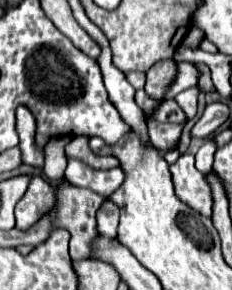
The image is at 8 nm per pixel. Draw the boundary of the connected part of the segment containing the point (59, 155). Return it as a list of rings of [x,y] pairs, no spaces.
[[[70,135],[61,137],[51,137],[51,139],[45,145],[45,161],[44,171],[50,181],[62,179],[64,177],[64,171],[67,167],[67,159],[65,155],[65,145],[71,141]]]

